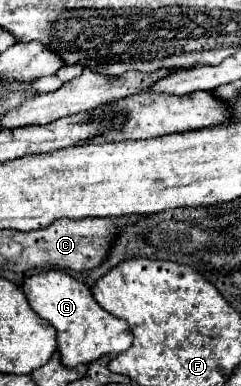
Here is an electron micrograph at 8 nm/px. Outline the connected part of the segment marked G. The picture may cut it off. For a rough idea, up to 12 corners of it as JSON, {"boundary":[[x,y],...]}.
{"boundary":[[61,269],[23,283],[65,367],[131,347],[127,321]]}

